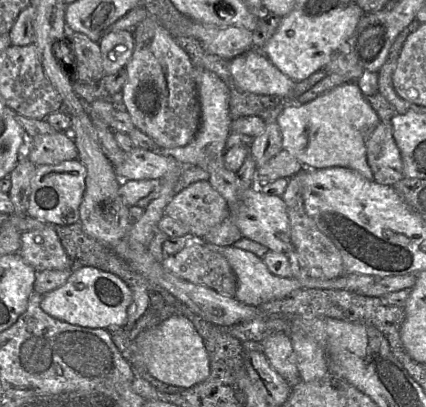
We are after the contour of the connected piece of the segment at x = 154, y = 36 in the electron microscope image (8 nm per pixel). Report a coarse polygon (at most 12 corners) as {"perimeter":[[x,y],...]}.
{"perimeter":[[157,19],[133,32],[122,90],[160,149],[201,123],[194,63]]}

